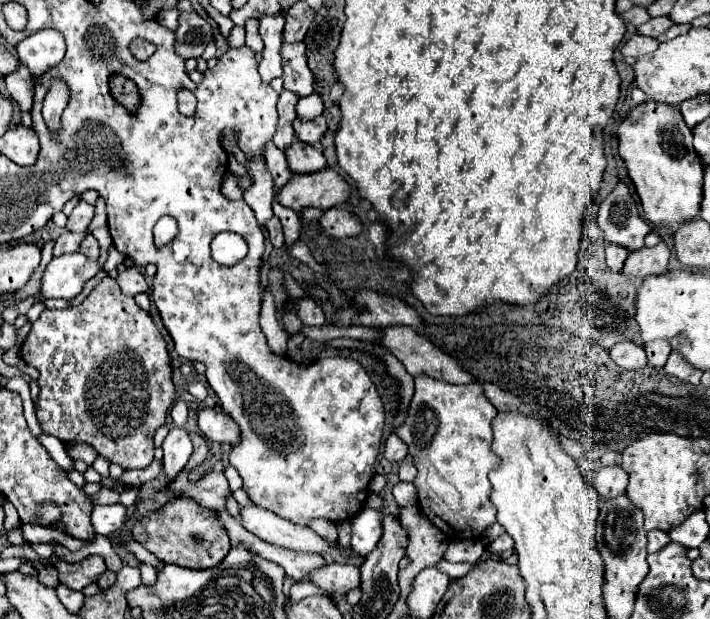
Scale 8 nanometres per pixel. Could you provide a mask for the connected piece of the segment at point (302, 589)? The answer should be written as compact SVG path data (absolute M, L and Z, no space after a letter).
M302 580L295 582L290 588L289 599L292 602L296 602L313 595L329 597L332 593L319 588L311 581Z

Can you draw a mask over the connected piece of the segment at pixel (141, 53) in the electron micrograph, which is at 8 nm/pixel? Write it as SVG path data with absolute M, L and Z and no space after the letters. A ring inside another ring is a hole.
M132 41L130 43L130 51L132 51L132 55L136 57L136 59L140 59L140 61L144 61L144 59L148 59L150 57L150 43L148 41Z

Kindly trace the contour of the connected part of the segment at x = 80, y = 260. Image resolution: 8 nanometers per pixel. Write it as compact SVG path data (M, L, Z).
M82 253L72 255L60 255L54 257L42 277L42 293L36 297L30 297L18 305L18 311L26 315L26 311L44 299L56 297L56 299L72 299L82 293L84 283L90 281L100 271L98 261L88 259Z

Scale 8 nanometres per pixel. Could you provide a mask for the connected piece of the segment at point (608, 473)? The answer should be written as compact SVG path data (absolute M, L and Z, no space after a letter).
M618 465L604 467L600 471L592 471L586 475L588 485L602 497L602 499L614 499L616 495L622 495L626 491L628 477L624 475L624 469Z

